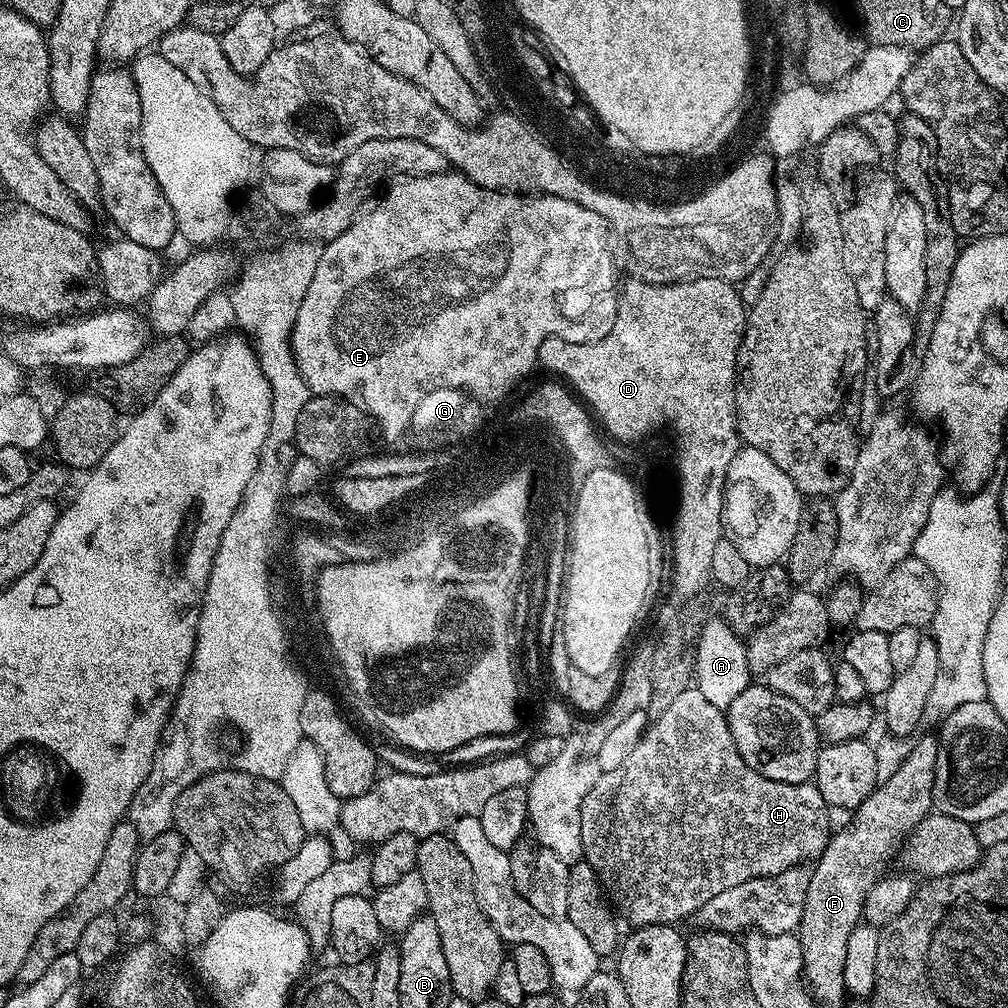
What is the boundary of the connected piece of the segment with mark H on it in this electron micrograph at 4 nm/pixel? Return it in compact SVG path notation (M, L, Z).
M693 686L684 689L682 694L678 694L678 698L674 698L674 702L670 702L667 710L662 710L660 716L655 717L644 729L644 737L638 742L638 746L634 746L634 751L627 756L622 762L622 766L618 766L618 770L610 770L609 772L600 772L596 780L589 787L589 792L582 802L582 850L584 851L583 859L595 870L599 877L600 883L606 893L607 899L610 901L611 907L615 909L621 917L632 923L636 928L645 928L646 926L654 926L655 924L679 925L679 920L691 917L702 906L702 902L710 902L710 898L714 898L714 894L722 894L722 890L730 890L730 886L738 886L742 882L752 879L753 876L777 876L782 870L794 868L797 866L807 865L809 862L815 862L816 859L824 853L824 847L830 842L830 827L828 828L828 815L830 809L826 801L822 798L822 794L816 789L815 783L807 784L787 784L786 782L774 782L770 778L762 778L762 774L758 774L758 770L750 770L750 766L746 766L746 762L742 758L742 754L738 754L738 746L734 746L734 738L730 734L726 723L725 713L718 706L711 705L704 694L700 693L698 688Z

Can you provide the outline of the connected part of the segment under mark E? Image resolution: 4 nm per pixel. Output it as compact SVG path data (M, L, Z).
M459 170L435 172L429 176L401 175L393 179L387 188L388 193L376 205L371 205L372 212L361 211L350 227L338 234L338 238L323 245L318 258L318 270L314 270L314 282L310 282L310 290L306 290L306 298L302 298L302 306L298 306L298 318L294 318L292 326L292 353L309 393L339 396L345 400L349 396L360 396L360 400L368 404L367 415L373 421L384 420L384 424L388 424L388 435L384 440L396 436L396 432L404 428L404 420L408 420L412 404L416 404L416 400L420 400L428 388L440 388L440 384L468 384L468 388L480 388L480 392L488 392L488 388L504 388L512 376L524 380L520 372L524 373L524 368L537 367L536 355L544 339L547 336L559 336L565 331L566 316L564 312L560 313L556 299L571 288L583 289L597 279L599 272L596 271L603 266L608 256L608 240L610 244L608 221L594 214L594 210L578 206L578 202L557 196L498 192L494 188L483 188Z

